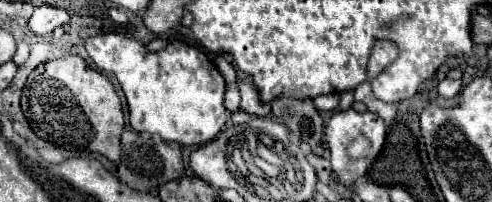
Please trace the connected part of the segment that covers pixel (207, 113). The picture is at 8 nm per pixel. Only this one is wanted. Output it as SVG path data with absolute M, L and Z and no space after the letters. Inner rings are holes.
M123 33L90 36L84 48L100 72L112 72L128 100L130 126L136 132L158 134L164 142L200 146L210 142L224 126L226 82L214 62L198 48L172 42L164 50L144 54L144 46Z

